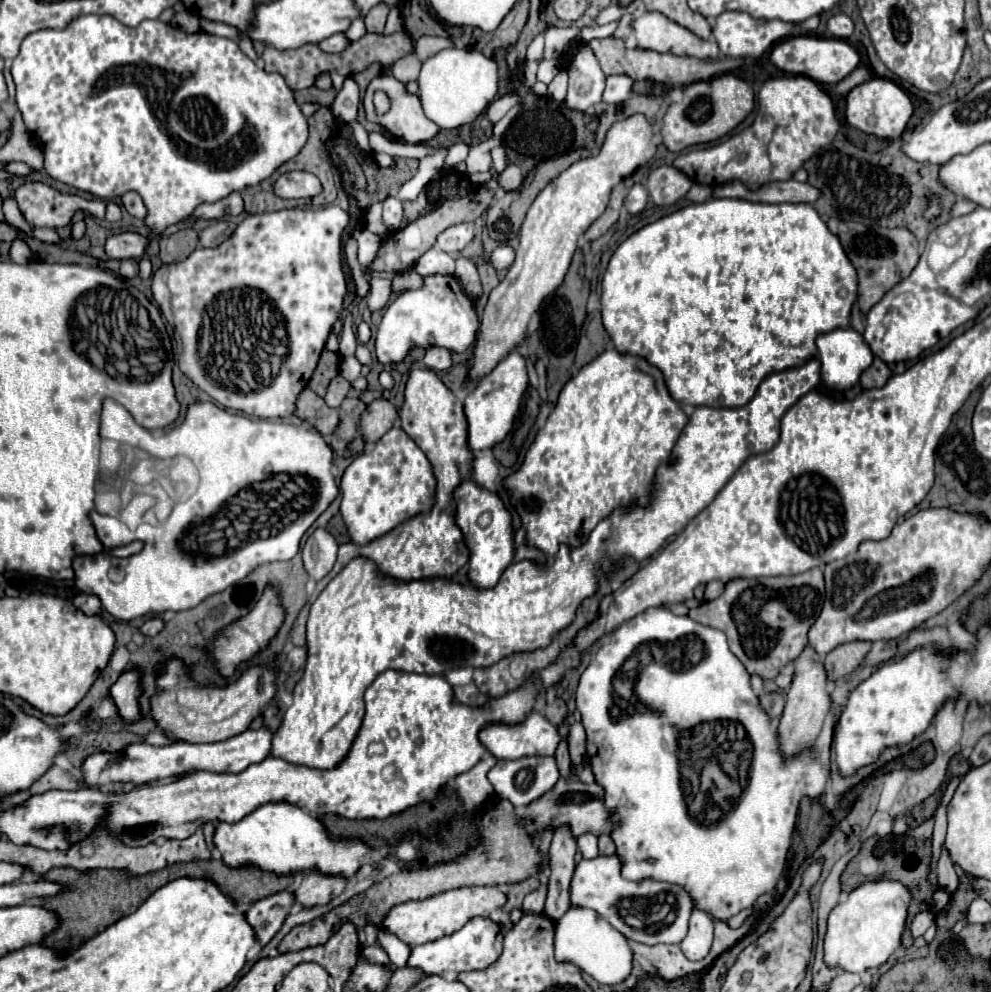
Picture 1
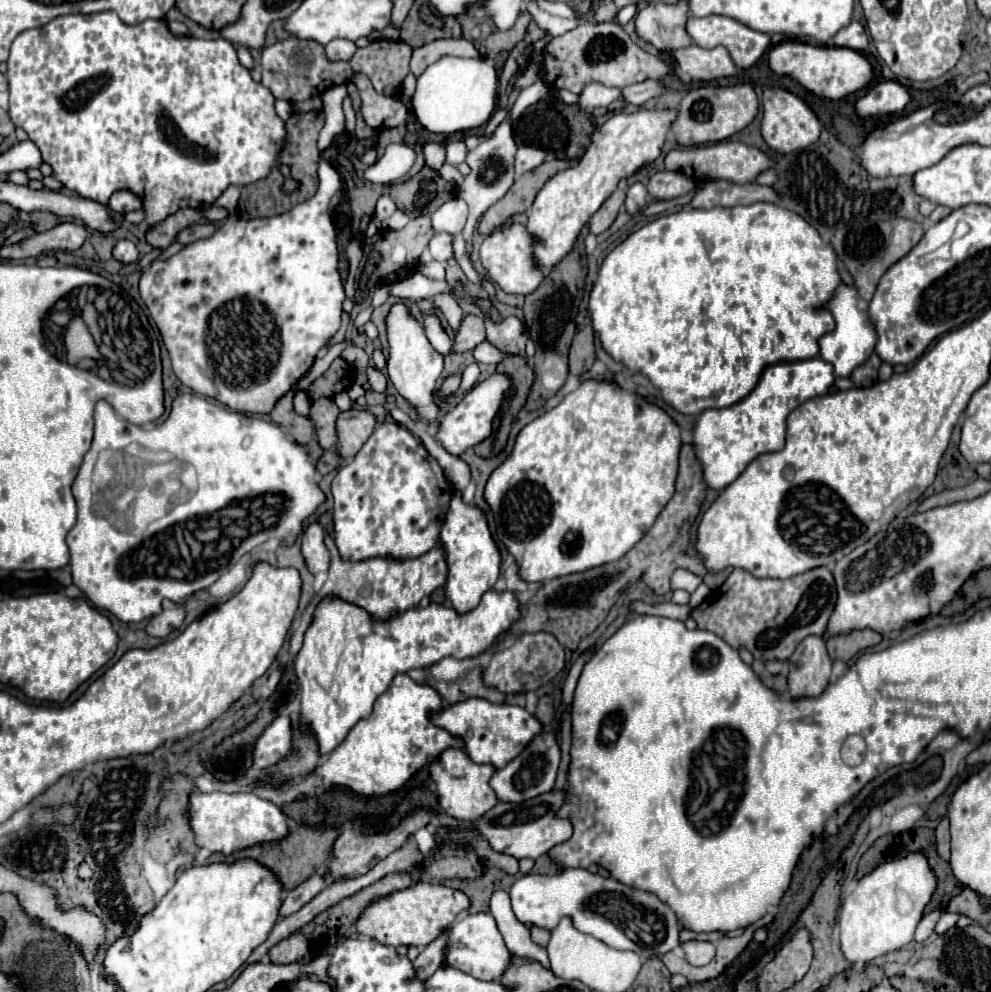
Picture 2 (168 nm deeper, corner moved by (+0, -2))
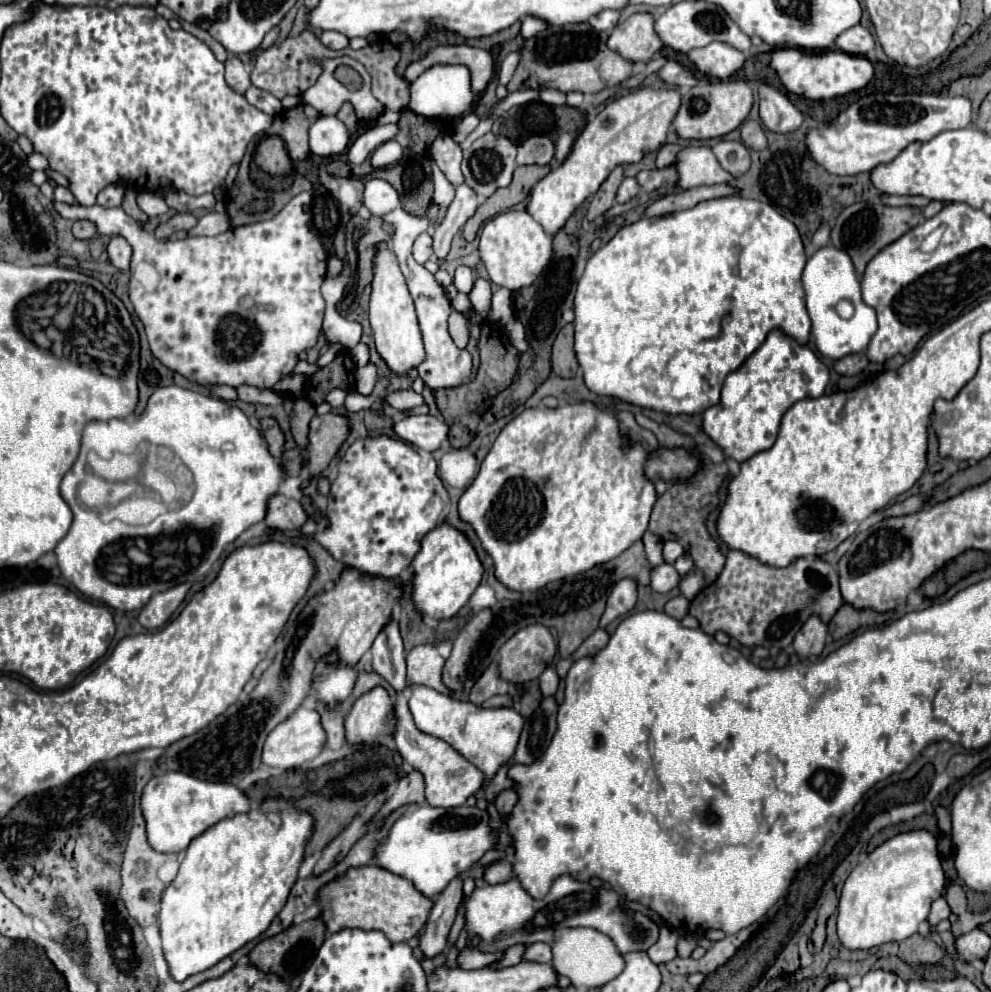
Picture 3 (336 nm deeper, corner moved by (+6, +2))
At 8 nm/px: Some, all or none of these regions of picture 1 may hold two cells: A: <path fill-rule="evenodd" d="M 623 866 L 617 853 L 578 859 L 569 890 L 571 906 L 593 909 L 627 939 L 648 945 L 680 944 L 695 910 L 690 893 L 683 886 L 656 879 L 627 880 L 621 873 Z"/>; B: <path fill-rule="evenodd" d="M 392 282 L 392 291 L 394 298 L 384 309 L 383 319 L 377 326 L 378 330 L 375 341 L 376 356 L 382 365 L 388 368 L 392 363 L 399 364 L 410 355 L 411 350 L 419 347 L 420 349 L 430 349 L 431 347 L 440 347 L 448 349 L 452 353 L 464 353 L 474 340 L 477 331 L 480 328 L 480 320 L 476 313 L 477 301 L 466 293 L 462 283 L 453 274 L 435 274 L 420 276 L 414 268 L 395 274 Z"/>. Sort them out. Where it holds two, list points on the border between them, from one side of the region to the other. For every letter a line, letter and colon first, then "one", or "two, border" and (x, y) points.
A: one
B: two, border (423, 276), (419, 287), (404, 290), (394, 296)

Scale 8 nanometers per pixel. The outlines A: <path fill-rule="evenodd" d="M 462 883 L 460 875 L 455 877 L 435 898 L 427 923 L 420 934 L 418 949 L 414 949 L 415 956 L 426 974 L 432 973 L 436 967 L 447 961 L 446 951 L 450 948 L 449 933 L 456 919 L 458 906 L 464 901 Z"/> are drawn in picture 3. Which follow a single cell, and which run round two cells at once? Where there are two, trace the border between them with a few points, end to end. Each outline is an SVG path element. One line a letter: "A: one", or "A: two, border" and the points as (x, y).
A: two, border (417, 949), (424, 958), (432, 958), (441, 952), (445, 953)

